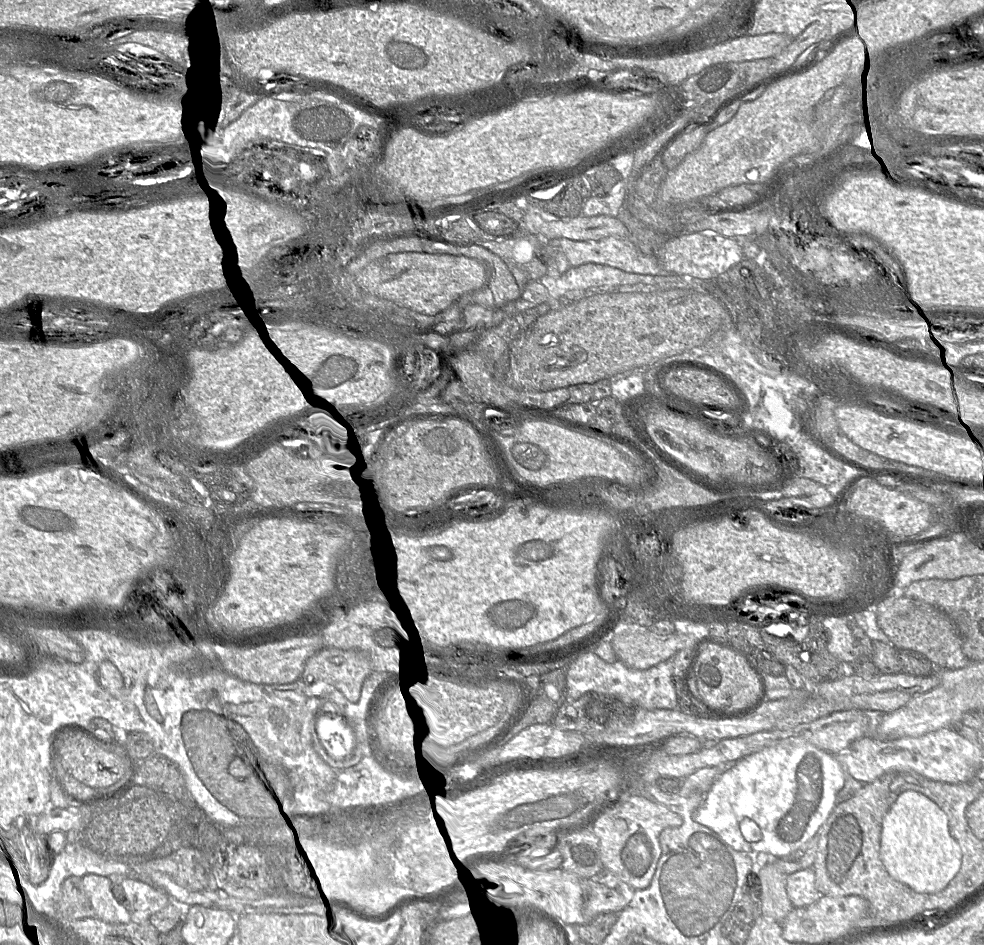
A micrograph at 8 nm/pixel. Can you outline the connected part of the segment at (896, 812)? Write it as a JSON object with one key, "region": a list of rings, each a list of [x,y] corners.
{"region":[[[907,790],[902,792],[887,811],[882,822],[880,859],[895,880],[920,893],[943,890],[958,873],[961,848],[952,836],[947,815],[926,795]]]}

